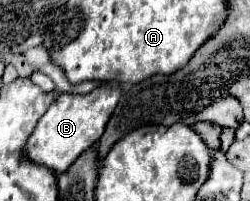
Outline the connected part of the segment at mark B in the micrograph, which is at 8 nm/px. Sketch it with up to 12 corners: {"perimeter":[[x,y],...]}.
{"perimeter":[[116,83],[60,93],[26,157],[66,171],[104,133]]}

